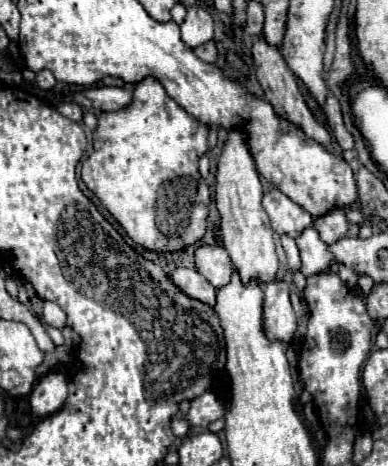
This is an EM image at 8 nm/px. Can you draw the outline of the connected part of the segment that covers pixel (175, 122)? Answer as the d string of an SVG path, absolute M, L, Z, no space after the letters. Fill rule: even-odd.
M146 77L134 89L132 109L98 115L98 127L92 135L94 153L82 163L80 177L134 243L156 253L184 251L206 233L210 189L198 171L198 159L208 151L208 131L210 127L192 119L172 97L166 95L156 79Z

